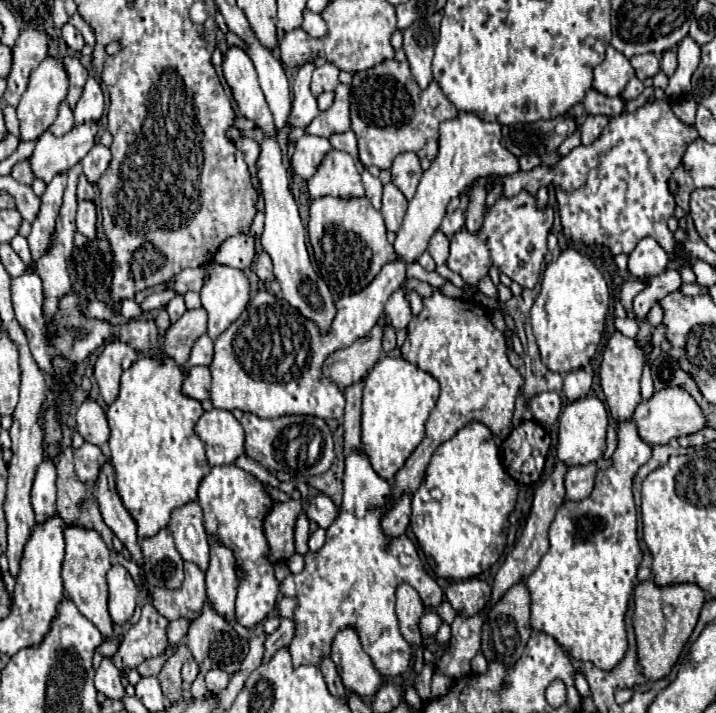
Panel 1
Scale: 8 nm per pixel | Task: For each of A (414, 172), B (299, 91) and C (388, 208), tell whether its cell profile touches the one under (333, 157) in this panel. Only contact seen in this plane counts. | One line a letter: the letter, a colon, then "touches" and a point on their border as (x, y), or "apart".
A: apart
B: apart
C: apart

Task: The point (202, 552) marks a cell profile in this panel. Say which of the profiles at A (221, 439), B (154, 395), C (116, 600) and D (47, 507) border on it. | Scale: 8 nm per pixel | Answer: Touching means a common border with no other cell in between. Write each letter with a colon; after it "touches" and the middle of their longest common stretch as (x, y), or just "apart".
A: apart
B: touches (177, 508)
C: apart
D: apart

